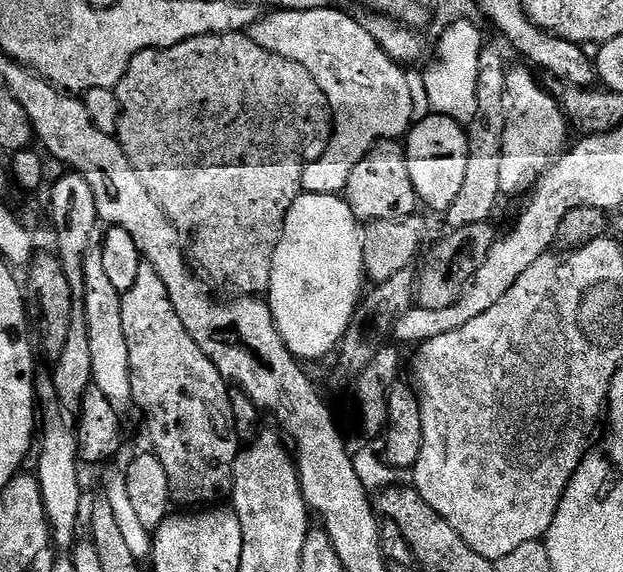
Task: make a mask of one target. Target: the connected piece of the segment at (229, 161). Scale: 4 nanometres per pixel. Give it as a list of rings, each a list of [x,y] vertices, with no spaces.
[[[246,31],[226,32],[194,36],[168,48],[141,50],[135,55],[133,62],[129,62],[121,82],[115,88],[115,97],[119,100],[118,142],[125,150],[133,170],[137,170],[145,190],[149,190],[151,197],[159,203],[160,210],[175,223],[180,233],[189,237],[189,256],[194,267],[204,277],[212,276],[217,283],[224,284],[231,294],[258,297],[266,293],[273,266],[273,254],[283,233],[283,223],[289,214],[289,206],[293,206],[295,199],[303,192],[304,167],[308,162],[317,159],[331,141],[331,107],[327,104],[321,86],[317,86],[313,74],[309,74],[305,66],[289,58],[281,58],[281,54],[261,50],[261,46],[257,46],[257,42],[253,42],[253,38]]]

